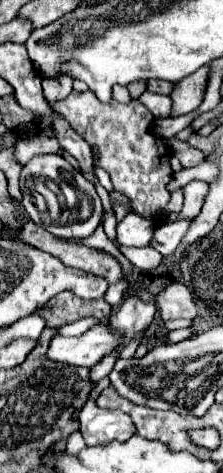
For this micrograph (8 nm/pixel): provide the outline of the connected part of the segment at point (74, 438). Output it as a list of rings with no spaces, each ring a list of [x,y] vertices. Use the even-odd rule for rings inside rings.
[[[73,432],[69,438],[67,438],[67,454],[69,456],[77,456],[79,450],[83,450],[85,444],[83,444],[83,436],[79,432]]]

